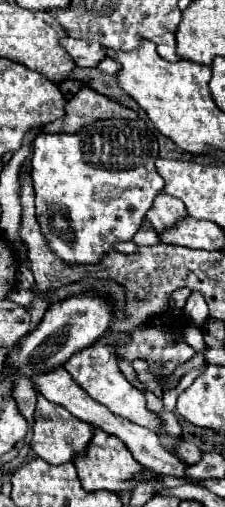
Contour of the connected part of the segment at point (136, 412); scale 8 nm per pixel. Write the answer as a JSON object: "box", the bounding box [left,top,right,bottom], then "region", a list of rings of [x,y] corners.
{"box":[63,340,179,450],"region":[[[97,340],[93,346],[81,350],[79,354],[73,354],[73,356],[63,364],[63,368],[73,376],[73,380],[75,380],[95,402],[107,406],[113,414],[119,414],[119,416],[123,416],[123,418],[127,418],[127,420],[131,420],[131,422],[135,422],[135,424],[139,424],[139,426],[147,426],[147,428],[159,432],[161,442],[163,442],[165,446],[169,446],[169,450],[179,442],[179,438],[169,438],[169,436],[161,430],[159,416],[153,414],[153,412],[149,412],[149,410],[145,408],[145,396],[143,396],[135,386],[131,386],[131,384],[125,380],[125,376],[123,376],[121,370],[119,370],[119,364],[117,364],[117,358],[115,358],[115,354],[113,354],[113,348],[111,348],[109,344]]]}

